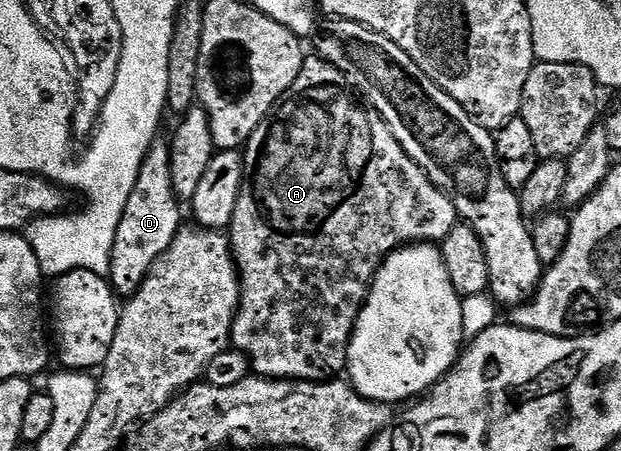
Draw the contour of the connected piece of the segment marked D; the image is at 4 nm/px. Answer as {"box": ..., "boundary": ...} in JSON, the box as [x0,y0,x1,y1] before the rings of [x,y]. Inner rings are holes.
{"box":[108,141,183,297],"boundary":[[[157,141],[149,148],[149,154],[143,161],[139,177],[128,195],[129,200],[124,200],[123,217],[115,233],[115,245],[108,273],[114,292],[121,297],[134,295],[141,288],[141,282],[149,276],[149,271],[157,264],[158,257],[172,245],[177,232],[183,226],[182,204],[171,185],[171,157],[168,142]]]}

